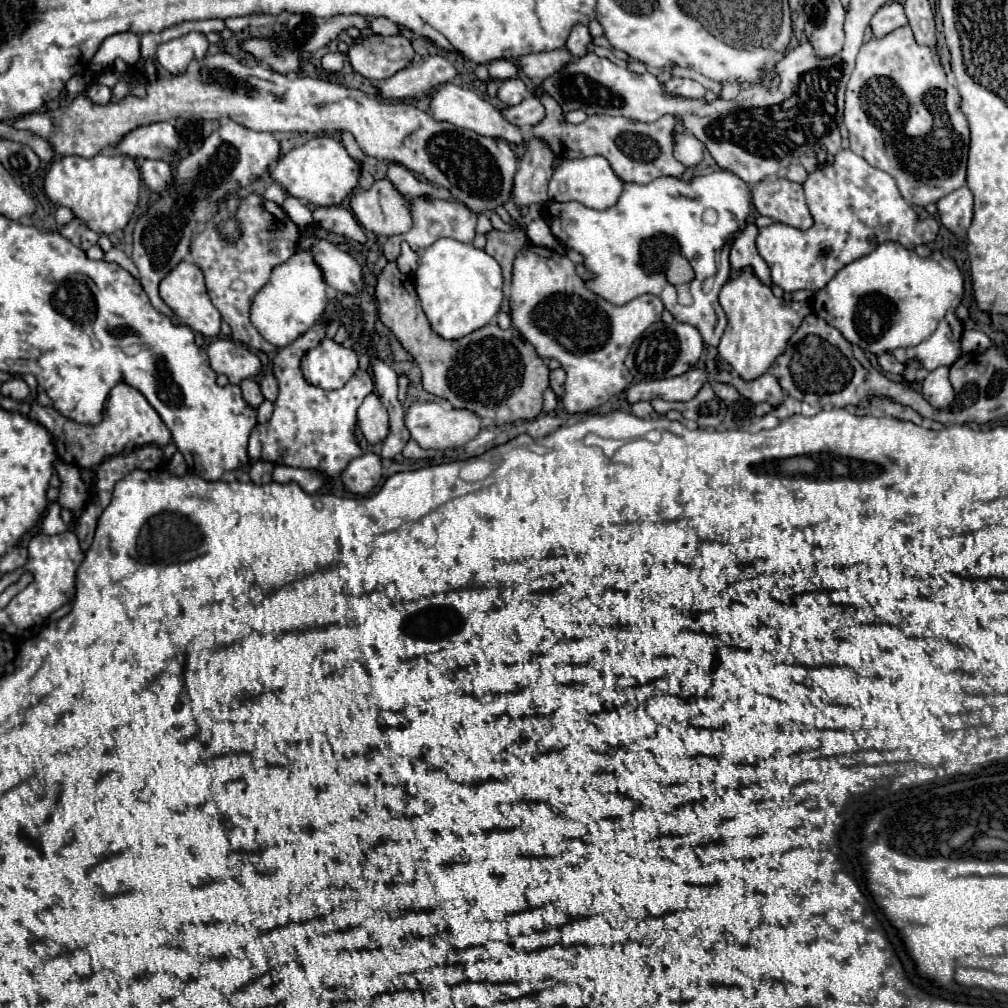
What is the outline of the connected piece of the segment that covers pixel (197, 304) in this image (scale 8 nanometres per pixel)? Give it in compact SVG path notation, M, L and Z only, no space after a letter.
M180 262L174 270L170 270L162 278L162 282L160 282L160 298L194 332L200 332L200 334L204 334L208 338L214 338L214 336L220 334L220 322L222 322L220 312L210 302L208 292L204 290L204 276L200 274L200 270L196 270L196 266L192 266L192 262Z

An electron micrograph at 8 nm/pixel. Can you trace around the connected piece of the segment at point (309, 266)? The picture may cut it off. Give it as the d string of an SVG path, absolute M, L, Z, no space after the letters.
M304 250L294 254L288 262L276 266L276 270L272 270L270 282L252 300L250 318L264 340L278 348L284 348L292 344L298 336L308 332L322 318L326 302L326 282L320 274L320 268L312 262L312 254Z

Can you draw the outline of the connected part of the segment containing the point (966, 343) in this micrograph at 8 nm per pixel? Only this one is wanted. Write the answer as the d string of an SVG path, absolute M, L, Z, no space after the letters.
M964 330L962 334L962 352L980 352L988 348L990 338L978 330Z

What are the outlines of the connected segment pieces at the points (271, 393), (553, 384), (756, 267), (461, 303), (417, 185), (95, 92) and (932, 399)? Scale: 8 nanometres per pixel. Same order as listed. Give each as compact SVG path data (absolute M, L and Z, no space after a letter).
M272 374L264 376L264 378L262 378L262 382L260 382L260 390L262 390L262 394L264 394L264 398L266 398L266 400L274 402L274 400L276 400L276 396L278 396L278 382L276 382L276 378L274 378Z
M556 368L550 372L550 388L558 398L562 398L564 394L564 380L566 380L566 374L562 368Z
M748 224L738 234L738 238L734 240L732 250L730 250L730 264L732 264L732 270L736 270L736 272L744 270L744 268L750 268L762 284L772 286L768 264L760 258L758 250L756 250L756 244L754 244L756 234L758 234L758 228L754 224Z
M440 238L422 250L414 286L432 330L446 340L458 340L492 322L504 298L500 264L484 250L452 238Z
M390 164L388 166L386 178L404 196L440 196L440 198L446 198L446 200L452 198L452 194L448 190L444 190L444 188L438 190L432 184L416 180L410 170L406 170L404 166L398 166L398 164Z
M90 84L90 88L84 92L94 104L108 104L112 100L112 90L108 86Z
M940 366L932 370L922 382L922 394L934 408L946 408L954 402L954 390L948 382L948 368Z

